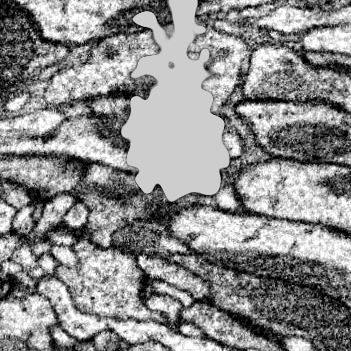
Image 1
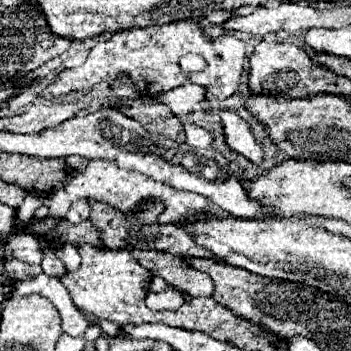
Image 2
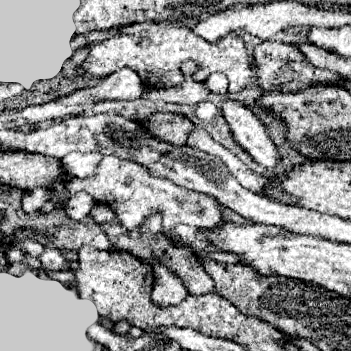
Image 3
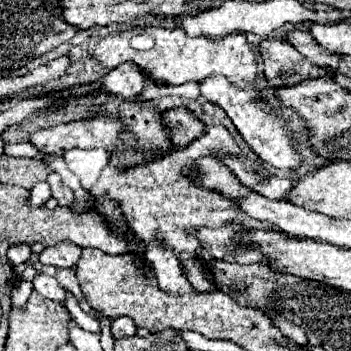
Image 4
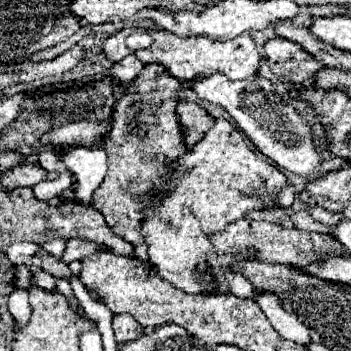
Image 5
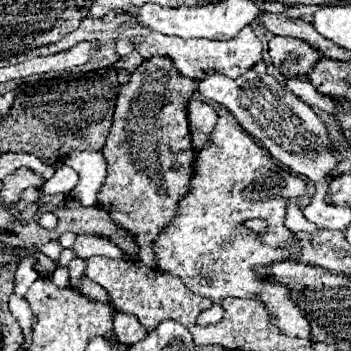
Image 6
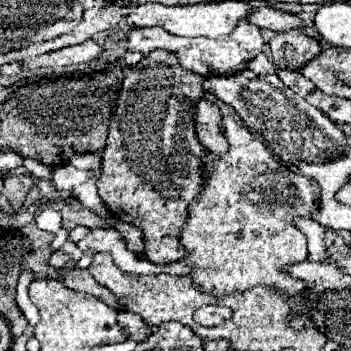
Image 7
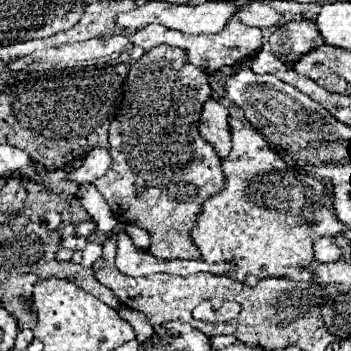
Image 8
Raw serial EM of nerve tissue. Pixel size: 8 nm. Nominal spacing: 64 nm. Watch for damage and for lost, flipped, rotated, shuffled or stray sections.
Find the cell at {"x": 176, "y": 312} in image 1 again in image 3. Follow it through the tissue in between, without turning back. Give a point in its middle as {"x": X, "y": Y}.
{"x": 170, "y": 291}

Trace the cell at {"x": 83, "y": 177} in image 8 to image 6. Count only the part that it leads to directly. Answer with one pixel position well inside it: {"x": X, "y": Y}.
{"x": 66, "y": 178}

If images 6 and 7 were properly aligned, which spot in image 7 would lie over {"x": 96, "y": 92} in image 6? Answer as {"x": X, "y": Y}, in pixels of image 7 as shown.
{"x": 96, "y": 92}

